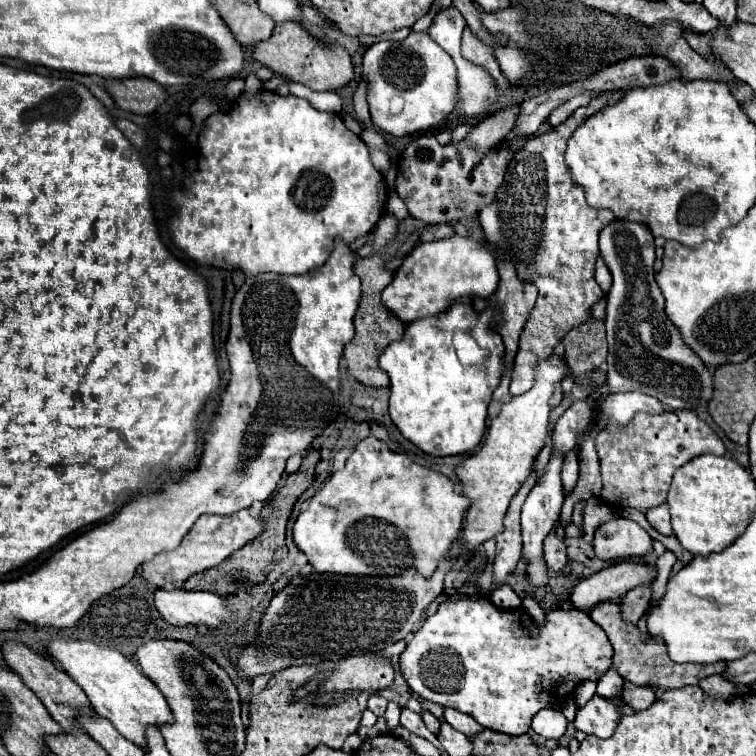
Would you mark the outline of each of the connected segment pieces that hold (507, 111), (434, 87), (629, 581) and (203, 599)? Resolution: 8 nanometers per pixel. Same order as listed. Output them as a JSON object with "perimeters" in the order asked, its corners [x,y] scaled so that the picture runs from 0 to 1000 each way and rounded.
{"perimeters":[[[[675,138],[672,143],[664,143],[651,153],[643,153],[640,159],[635,159],[627,167],[627,172],[616,180],[616,185],[632,201],[646,201],[646,196],[664,188],[669,177],[680,169],[683,153],[688,153],[688,138]]],[[[542,42],[532,56],[503,53],[481,69],[479,106],[484,108],[484,132],[492,161],[519,180],[540,180],[579,169],[603,143],[603,87],[593,69],[569,53],[563,42]]],[[[823,741],[812,749],[804,749],[783,759],[780,765],[767,767],[757,783],[757,796],[762,804],[775,807],[788,802],[791,796],[817,794],[841,775],[862,772],[865,762],[868,762],[868,749]]],[[[230,778],[225,783],[206,780],[204,799],[217,820],[230,828],[262,825],[286,831],[304,817],[304,810],[296,802],[296,791],[280,783],[251,783],[243,778]]]]}

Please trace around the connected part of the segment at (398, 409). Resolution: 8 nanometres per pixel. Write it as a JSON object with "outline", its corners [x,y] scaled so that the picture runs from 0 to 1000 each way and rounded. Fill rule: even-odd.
{"outline":[[[603,399],[595,413],[571,421],[556,421],[540,429],[532,450],[519,452],[503,468],[503,487],[516,500],[516,553],[524,566],[540,579],[548,590],[569,603],[598,603],[627,595],[643,569],[643,542],[651,526],[651,519],[661,508],[667,487],[667,455],[661,442],[651,434],[652,426],[661,426],[664,418],[653,407],[646,407],[632,415],[624,405]]]}

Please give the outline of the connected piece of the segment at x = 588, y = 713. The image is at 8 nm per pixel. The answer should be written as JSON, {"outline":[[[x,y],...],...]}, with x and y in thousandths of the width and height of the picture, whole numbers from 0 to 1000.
{"outline":[[[786,921],[775,934],[765,939],[759,960],[772,971],[788,971],[794,976],[804,976],[815,966],[820,950],[823,944],[812,929],[796,921]]]}

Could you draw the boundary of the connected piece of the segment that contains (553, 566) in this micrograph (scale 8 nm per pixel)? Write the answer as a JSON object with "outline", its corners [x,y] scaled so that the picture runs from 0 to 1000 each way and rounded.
{"outline":[[[733,704],[725,706],[722,714],[720,714],[720,741],[722,741],[722,749],[728,754],[733,754],[735,759],[746,757],[746,749],[751,743],[749,722],[746,722],[746,717]]]}

